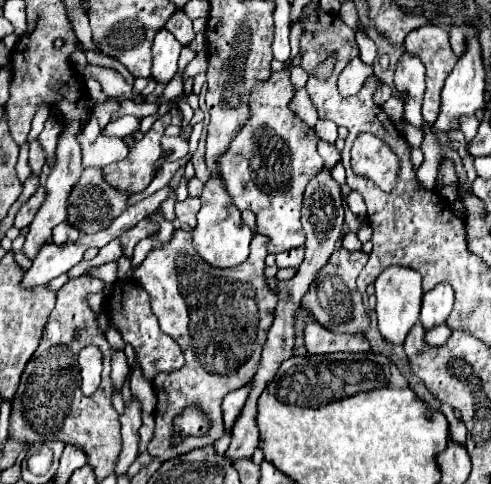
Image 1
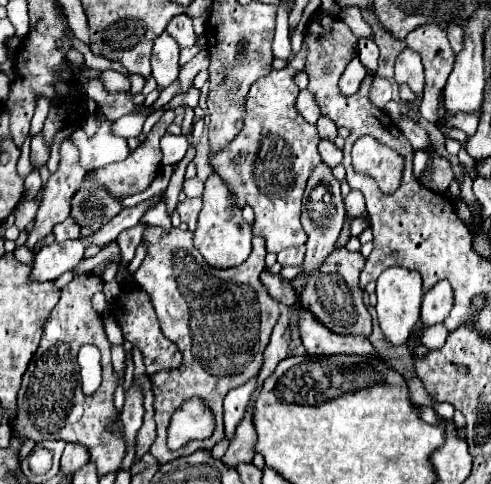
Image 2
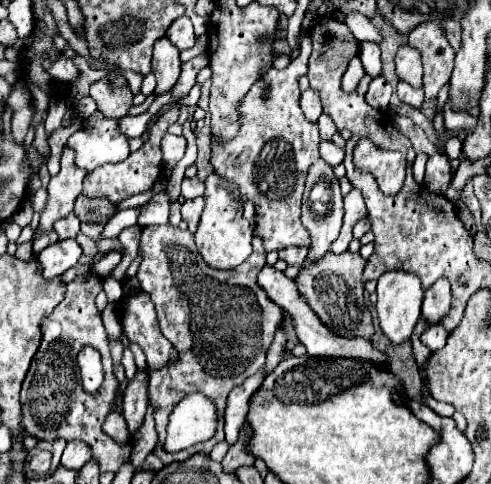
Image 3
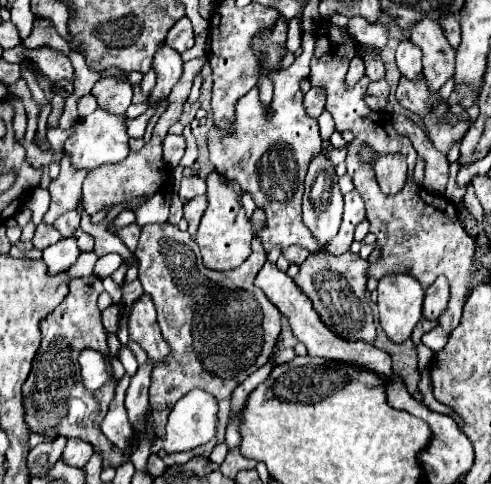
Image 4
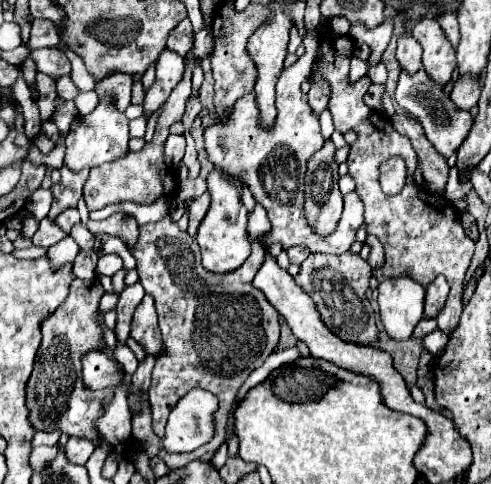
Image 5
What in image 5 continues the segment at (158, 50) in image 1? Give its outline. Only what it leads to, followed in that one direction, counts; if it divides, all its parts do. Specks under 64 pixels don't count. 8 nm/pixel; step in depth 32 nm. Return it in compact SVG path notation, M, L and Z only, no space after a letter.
M164 48L156 58L156 82L146 92L146 100L144 100L146 116L154 114L166 102L172 88L182 80L182 74L184 74L184 58Z

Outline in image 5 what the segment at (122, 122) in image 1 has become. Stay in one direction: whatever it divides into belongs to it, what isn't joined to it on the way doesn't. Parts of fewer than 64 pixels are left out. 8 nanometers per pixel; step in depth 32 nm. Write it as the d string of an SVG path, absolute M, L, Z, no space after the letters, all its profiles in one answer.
M144 116L130 120L130 138L144 138L144 130L146 130L146 118Z

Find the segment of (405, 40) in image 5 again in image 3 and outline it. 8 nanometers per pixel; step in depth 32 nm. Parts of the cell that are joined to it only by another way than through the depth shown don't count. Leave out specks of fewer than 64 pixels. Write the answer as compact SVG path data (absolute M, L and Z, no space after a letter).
M406 44L398 50L396 76L400 82L408 82L412 88L422 86L422 62L420 62L420 52L416 52L416 48L410 48Z

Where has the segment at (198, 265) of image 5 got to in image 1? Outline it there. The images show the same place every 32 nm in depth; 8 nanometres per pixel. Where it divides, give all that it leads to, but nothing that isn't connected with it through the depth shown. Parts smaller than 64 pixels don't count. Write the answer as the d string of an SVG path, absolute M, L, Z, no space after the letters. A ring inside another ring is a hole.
M176 230L168 246L152 250L140 264L134 278L150 294L150 306L156 314L162 332L170 334L184 352L184 366L170 374L160 374L154 380L156 392L156 428L148 444L150 456L168 460L190 452L192 448L214 444L222 436L220 400L236 388L242 388L256 370L266 330L272 324L276 294L264 278L264 258L268 256L268 236L256 234L250 244L250 256L234 268L212 268L192 248L192 234ZM188 402L200 402L200 410L210 420L210 430L204 436L184 436L180 444L172 444L174 418L178 410L186 410Z

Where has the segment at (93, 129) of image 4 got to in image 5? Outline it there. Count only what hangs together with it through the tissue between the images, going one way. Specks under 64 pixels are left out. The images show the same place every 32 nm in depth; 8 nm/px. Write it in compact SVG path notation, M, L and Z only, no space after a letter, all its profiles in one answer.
M106 96L100 100L94 112L88 116L78 116L72 122L70 134L66 136L66 158L64 162L70 166L70 170L82 170L82 168L94 168L104 162L114 162L122 158L128 152L128 118L126 114L114 110L112 96Z

